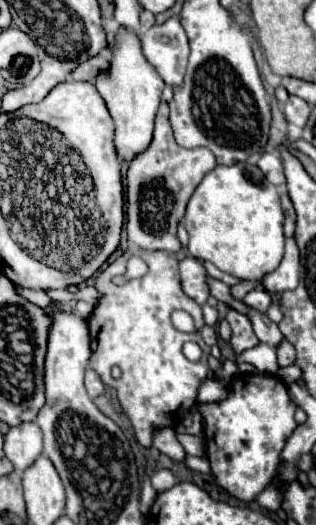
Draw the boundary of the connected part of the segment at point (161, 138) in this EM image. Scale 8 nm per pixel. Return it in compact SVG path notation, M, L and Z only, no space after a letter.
M160 102L156 114L154 138L142 154L130 160L130 168L126 172L126 232L128 240L144 250L168 250L178 252L180 240L176 236L176 228L180 218L184 216L188 198L204 178L208 170L216 166L214 154L208 148L192 148L186 150L176 144L170 120L168 120L168 104Z

